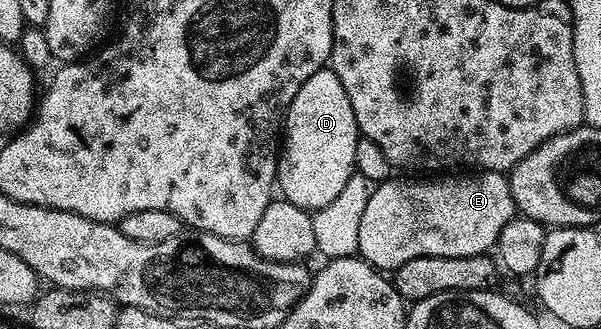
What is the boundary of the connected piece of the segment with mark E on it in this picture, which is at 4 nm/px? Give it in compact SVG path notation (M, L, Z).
M499 171L466 173L464 177L391 177L377 184L370 193L360 221L359 256L384 273L398 270L415 257L466 257L487 254L498 241L500 230L514 218L517 207L512 201L509 178Z

